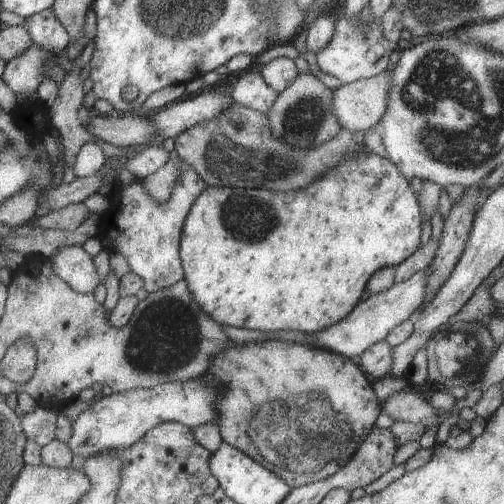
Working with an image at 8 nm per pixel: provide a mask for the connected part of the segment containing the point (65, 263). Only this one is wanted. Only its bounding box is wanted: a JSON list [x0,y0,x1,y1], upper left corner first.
[54,245,102,294]

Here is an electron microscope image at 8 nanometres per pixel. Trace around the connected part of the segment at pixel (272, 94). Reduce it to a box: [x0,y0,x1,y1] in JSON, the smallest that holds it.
[231,72,279,115]

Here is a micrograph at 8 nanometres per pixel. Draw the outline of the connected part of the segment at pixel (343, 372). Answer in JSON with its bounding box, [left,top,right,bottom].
[203,340,381,489]

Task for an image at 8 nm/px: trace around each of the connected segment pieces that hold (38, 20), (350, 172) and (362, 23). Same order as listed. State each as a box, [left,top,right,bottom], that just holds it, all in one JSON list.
[[23,6,72,55],[180,150,423,333],[316,5,394,84]]

